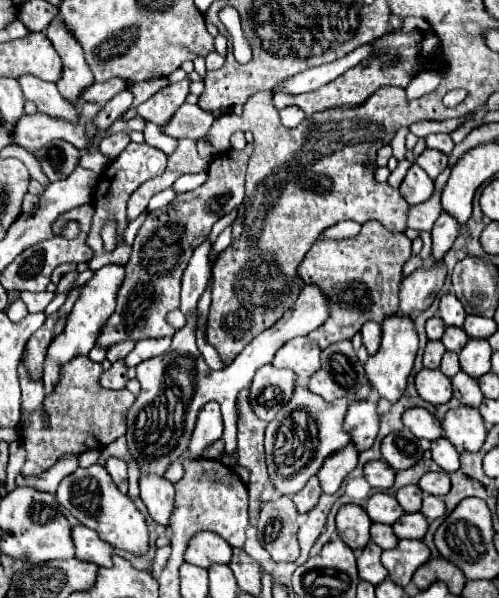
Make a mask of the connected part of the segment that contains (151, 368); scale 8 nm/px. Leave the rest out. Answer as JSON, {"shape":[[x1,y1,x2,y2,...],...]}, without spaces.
{"shape":[[306,285,302,293,298,295,292,309,286,311,286,315,268,331,256,335,244,351,224,369,224,371,212,371,206,369,206,361,202,359,196,339,192,335,192,323,178,331,178,353,168,351,160,357,148,359,136,367,136,379,140,381,140,393,134,401,134,405,126,413,126,439,128,439,128,451,132,459,138,463,142,475,164,475,168,465,174,463,186,449,190,435,194,431,196,415,202,405,216,401,220,403,222,411,226,413,226,455,236,453,236,397,242,389,250,387,254,371,258,367,272,363,274,353,288,341,300,335,308,335,310,331,318,329,328,319,328,305,326,295,322,295,322,289,318,285]]}

